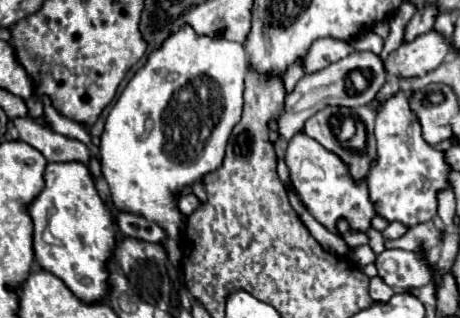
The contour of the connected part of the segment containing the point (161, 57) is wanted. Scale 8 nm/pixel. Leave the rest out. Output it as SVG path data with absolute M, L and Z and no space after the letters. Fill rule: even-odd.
M183 25L179 31L171 33L157 49L153 49L153 53L147 57L145 65L133 75L133 79L127 83L127 87L123 89L123 93L119 95L117 103L113 105L109 117L107 117L107 123L105 123L105 131L101 135L101 145L99 145L99 151L101 151L101 167L103 167L103 177L109 185L109 191L111 191L111 199L113 203L117 205L117 209L121 211L127 211L127 213L135 213L135 215L143 215L155 223L159 223L169 237L173 239L179 239L183 229L185 229L185 215L177 209L177 191L191 185L193 181L197 179L203 179L207 173L211 173L213 169L217 169L221 165L221 157L225 155L225 145L227 145L227 139L229 139L229 133L233 129L233 125L237 125L237 121L241 119L241 113L243 113L243 77L247 73L247 53L245 53L245 47L243 43L237 43L237 41L229 41L225 39L225 29L221 29L219 33L215 35L197 35L191 25ZM145 115L151 115L155 125L153 125L153 133L149 137L143 137L145 133Z

